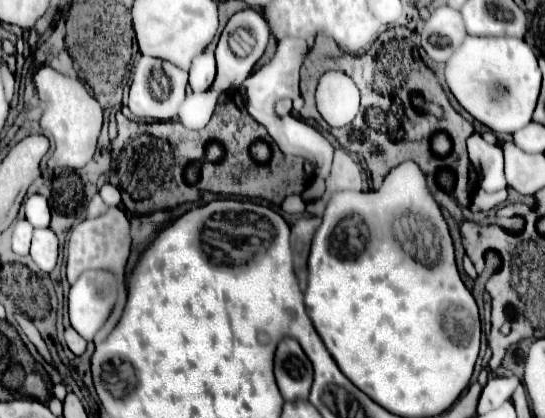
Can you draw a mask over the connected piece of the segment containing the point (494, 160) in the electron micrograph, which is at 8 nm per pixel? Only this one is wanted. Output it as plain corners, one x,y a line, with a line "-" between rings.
479,134
467,140
469,160
477,172
481,172
481,188
487,192
497,192
507,186
503,174
503,152
499,146
487,144

